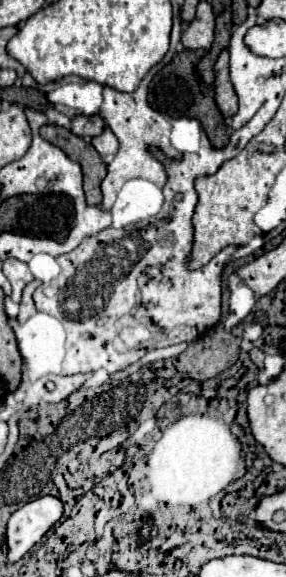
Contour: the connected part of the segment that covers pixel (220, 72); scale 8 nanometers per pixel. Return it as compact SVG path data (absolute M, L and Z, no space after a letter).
M223 50L215 62L215 100L227 120L235 116L237 94L229 80L229 50Z

